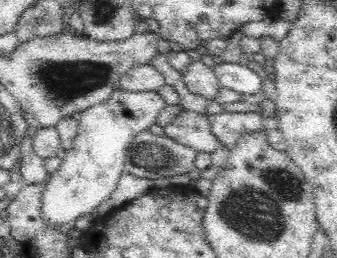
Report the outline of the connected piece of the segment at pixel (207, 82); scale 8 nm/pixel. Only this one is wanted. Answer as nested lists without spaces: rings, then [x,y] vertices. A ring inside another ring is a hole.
[[[191,61],[182,72],[182,81],[192,93],[200,95],[208,102],[214,100],[221,84],[212,68],[202,61]]]

